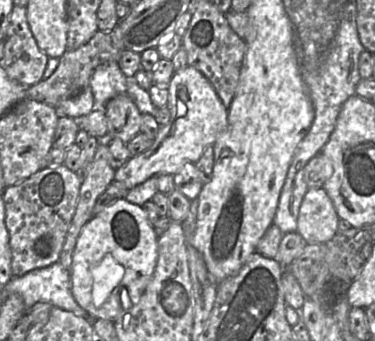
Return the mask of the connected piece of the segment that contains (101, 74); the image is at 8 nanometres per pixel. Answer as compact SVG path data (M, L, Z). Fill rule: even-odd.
M109 61L94 70L90 87L94 97L93 110L105 112L105 106L110 99L127 92L127 77L116 61Z

